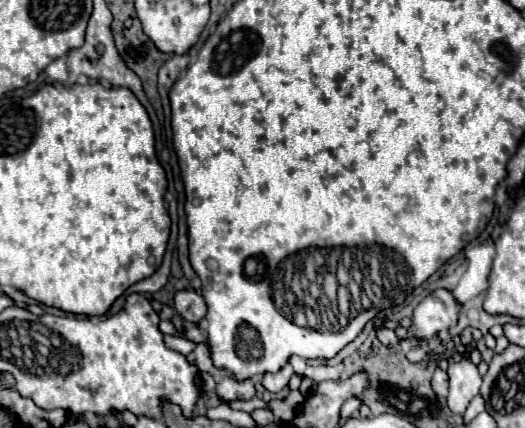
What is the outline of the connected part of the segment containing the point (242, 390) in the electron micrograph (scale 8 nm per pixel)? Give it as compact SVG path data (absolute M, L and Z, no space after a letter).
M223 377L219 379L215 393L221 401L229 403L229 401L237 401L237 399L253 399L255 397L255 387L249 379L245 381L237 381L235 377Z

